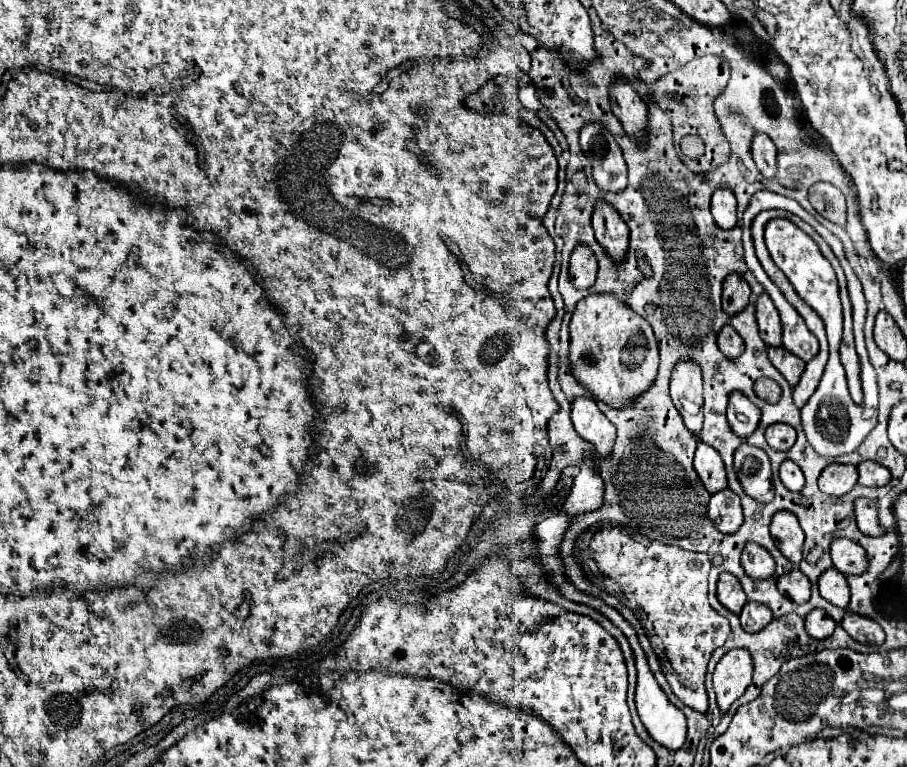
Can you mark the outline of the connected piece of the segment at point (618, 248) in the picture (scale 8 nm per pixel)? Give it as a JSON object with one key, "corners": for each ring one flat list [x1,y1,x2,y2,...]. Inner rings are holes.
{"corners":[[604,201,596,205,592,215,592,227,596,233,596,241,604,247,606,255,616,263,624,263,624,255,628,253,628,225,622,217]]}

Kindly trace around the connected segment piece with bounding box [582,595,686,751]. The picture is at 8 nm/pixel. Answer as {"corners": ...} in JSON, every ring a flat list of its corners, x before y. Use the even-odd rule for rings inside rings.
{"corners":[[588,595,588,599,582,601,582,603,594,607,594,609,600,611,602,615,606,615,606,617,626,635,626,639,630,641,630,647,632,647,632,651,634,651,636,671,638,671,638,683,636,683,636,709,638,709,640,721,644,723,646,731,650,733,650,737,652,737,654,741,658,741,660,745,668,747,670,751,680,749,680,747,684,745,684,741,686,741,686,717,684,717,684,713,682,713,678,707,674,707,674,705,668,701,666,693,660,689,658,681,654,679,654,675,652,675,652,671,650,671,650,667,648,667,648,659,646,659,642,647,640,647,640,643,638,643,638,637,636,637,636,631,632,629,632,625,630,625,614,607,606,605,602,599,598,599,598,597,594,597,594,595],[590,597,592,597,592,599,590,599]]}

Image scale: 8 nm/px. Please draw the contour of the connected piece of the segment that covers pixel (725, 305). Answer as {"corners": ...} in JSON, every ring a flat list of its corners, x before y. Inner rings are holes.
{"corners":[[730,275,722,289,722,309,728,317,738,315,750,303,750,287,740,275]]}

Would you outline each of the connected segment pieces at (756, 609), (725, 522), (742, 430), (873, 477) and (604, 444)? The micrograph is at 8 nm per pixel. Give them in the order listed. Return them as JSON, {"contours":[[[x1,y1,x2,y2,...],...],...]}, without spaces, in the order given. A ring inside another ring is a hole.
{"contours":[[[746,603,740,613,740,625,746,633,758,633,772,621,772,611,760,603]],[[730,489,714,493,708,505,708,517,720,533,736,533,742,525,740,497]],[[732,393,730,395,730,403,728,403,728,423,732,433,736,433,736,437,746,439,750,437,760,421,760,409,742,393]],[[864,461,858,465,858,483,864,487,884,487,890,483,890,471,876,461]],[[578,397,572,403,572,423,576,433,592,445,598,457,612,453,612,443,616,441,616,427,600,413,594,399]]]}

